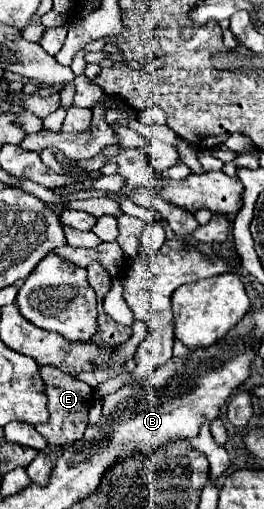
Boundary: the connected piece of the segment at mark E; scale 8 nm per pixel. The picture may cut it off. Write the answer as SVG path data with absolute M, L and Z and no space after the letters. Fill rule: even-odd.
M44 365L40 367L40 375L42 381L46 385L46 395L48 395L48 411L50 411L50 419L46 423L38 423L36 431L50 443L50 445L72 445L76 439L80 439L80 435L84 433L86 425L88 425L88 411L90 405L94 401L94 393L92 387L88 387L86 383L82 383L78 377L74 375L66 375L60 369L52 367L52 365Z

